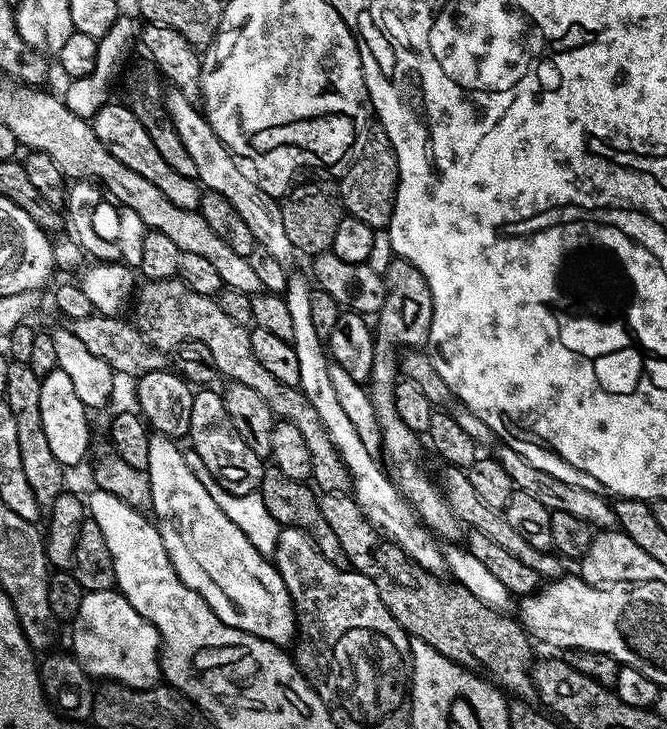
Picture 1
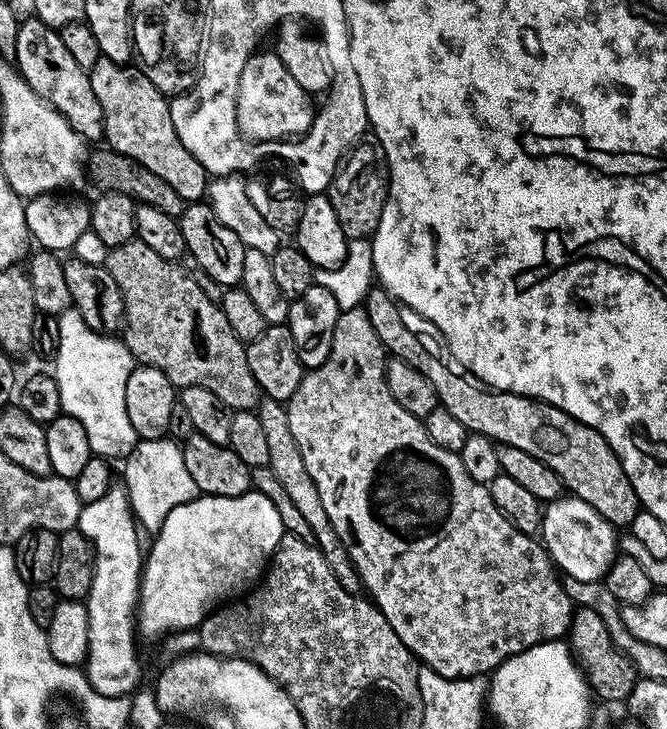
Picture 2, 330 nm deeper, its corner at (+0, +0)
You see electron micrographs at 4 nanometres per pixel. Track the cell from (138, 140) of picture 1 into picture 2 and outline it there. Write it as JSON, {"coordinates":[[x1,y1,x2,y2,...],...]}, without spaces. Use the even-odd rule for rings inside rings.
{"coordinates":[[26,19,20,24,17,36,17,56,14,61,25,82,45,101,64,116,66,122,85,141,100,140,104,134,102,106,98,106,98,98,94,98,94,90,90,86,88,72,74,62,74,57,62,46,59,31,46,26,41,20]]}

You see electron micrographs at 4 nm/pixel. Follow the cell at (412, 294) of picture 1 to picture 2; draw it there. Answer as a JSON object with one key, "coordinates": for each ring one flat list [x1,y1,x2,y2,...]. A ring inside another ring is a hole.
{"coordinates":[[363,306,351,308,341,312,338,322,334,322,334,342,330,346,330,358,326,358,322,366,305,371,298,390,294,390,292,397,286,401,290,432,298,444,306,469,318,488,318,495,322,498,323,509,330,518,334,533,338,534,350,562,360,576,363,591,386,618,386,622,394,626,394,634,402,638,402,642,417,661,442,678,459,680,461,676,484,676,491,673,503,660,508,660,514,654,522,654,522,650,530,646,567,637,572,627,574,605,566,594,558,569,546,548,537,537,522,534,522,530,515,528,510,518,506,518,506,514,502,514,502,510,494,506,494,498,490,498,488,485,474,482,474,478,466,474,466,466,462,466,457,453,442,450,442,446,434,446,434,442,430,442,430,434,426,434,421,417,410,414,410,410,402,410,402,406,394,402,394,394,390,394,390,386,384,377,385,363,384,347,378,334,374,334,374,326,370,326,366,310]]}

